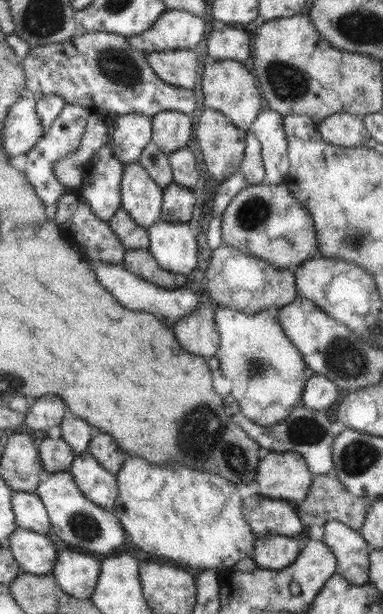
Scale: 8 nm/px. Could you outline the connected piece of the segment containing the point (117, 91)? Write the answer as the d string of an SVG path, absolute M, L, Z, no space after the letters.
M92 31L78 37L72 37L70 41L54 43L43 46L33 46L25 58L21 58L22 69L25 76L25 88L34 93L34 99L38 101L41 96L58 95L64 103L70 105L82 105L91 113L96 113L107 122L115 116L137 113L152 117L162 111L180 111L184 115L192 116L196 109L194 103L194 91L167 85L154 73L147 60L147 55L142 55L138 49L134 49L128 43L128 37Z

